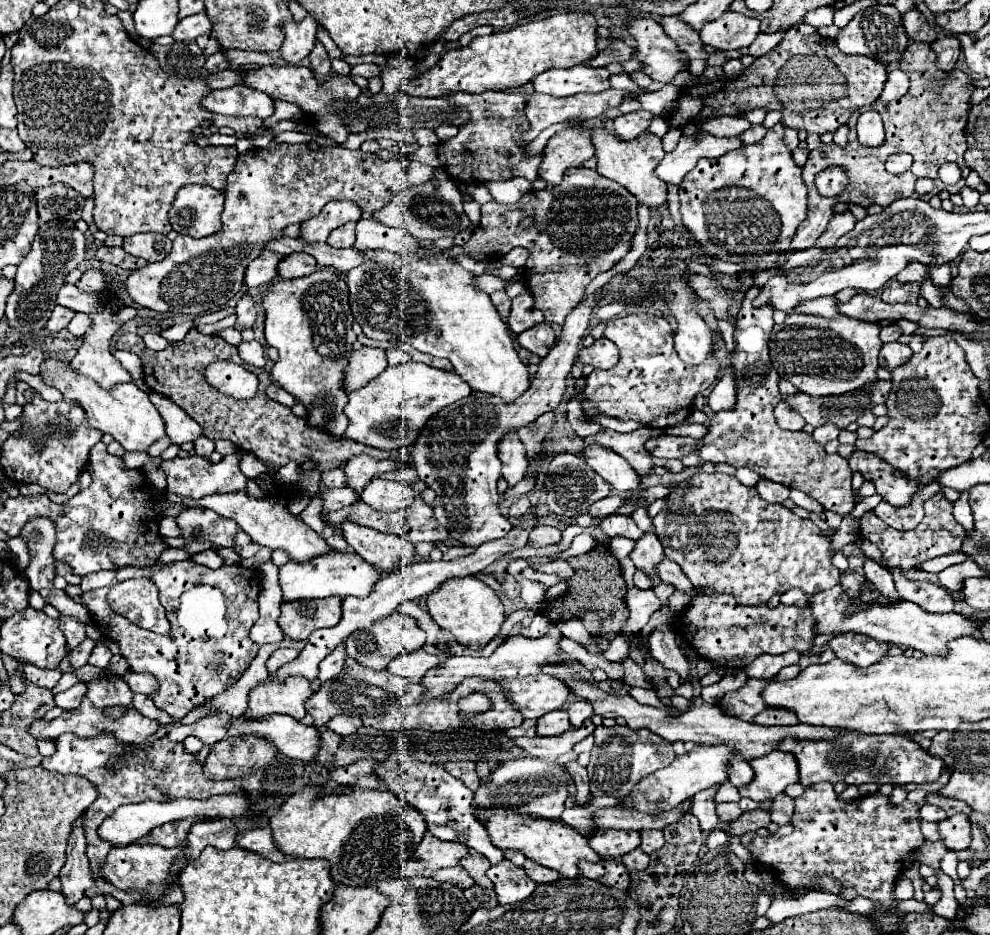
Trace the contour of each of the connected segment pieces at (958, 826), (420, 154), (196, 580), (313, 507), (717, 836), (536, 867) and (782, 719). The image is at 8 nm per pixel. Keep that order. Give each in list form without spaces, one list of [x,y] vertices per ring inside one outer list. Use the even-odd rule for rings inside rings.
[[[957,813],[953,817],[947,817],[937,823],[939,825],[939,835],[941,841],[947,849],[959,851],[967,849],[971,841],[971,829],[969,829],[969,817],[963,813]]]
[[[419,147],[419,149],[413,151],[411,155],[407,155],[407,159],[411,159],[411,161],[421,161],[421,163],[425,163],[425,165],[429,165],[429,167],[441,167],[439,157],[435,155],[435,149],[433,149],[433,147]]]
[[[177,561],[155,567],[155,571],[123,567],[117,571],[113,585],[131,577],[151,577],[157,585],[161,605],[165,607],[167,619],[171,621],[169,635],[161,637],[141,629],[123,615],[115,613],[107,603],[107,593],[111,587],[85,591],[81,595],[83,605],[103,629],[103,635],[119,643],[121,655],[129,659],[131,671],[153,673],[159,679],[159,693],[153,699],[155,705],[167,711],[173,721],[181,721],[193,707],[203,705],[217,693],[223,693],[227,687],[231,687],[255,659],[259,645],[251,643],[249,629],[259,617],[257,571],[243,565],[223,565],[219,569],[209,569],[197,565],[195,561]]]
[[[321,481],[319,483],[319,491],[311,497],[311,503],[307,505],[307,509],[299,515],[313,531],[317,531],[317,533],[323,533],[323,529],[325,529],[325,523],[323,523],[323,519],[321,519],[321,509],[323,509],[323,491],[327,491],[329,487]]]
[[[715,829],[707,837],[707,847],[725,847],[727,845],[727,833],[723,829]]]
[[[525,859],[525,865],[523,865],[523,867],[525,867],[527,875],[529,875],[535,883],[553,883],[553,881],[561,879],[561,875],[559,875],[557,871],[551,871],[551,869],[547,869],[547,867],[543,867],[543,865],[531,861],[531,859]]]
[[[767,707],[767,709],[763,709],[759,715],[755,715],[753,721],[763,723],[763,725],[795,725],[799,719],[797,719],[795,713],[789,711],[789,709]]]

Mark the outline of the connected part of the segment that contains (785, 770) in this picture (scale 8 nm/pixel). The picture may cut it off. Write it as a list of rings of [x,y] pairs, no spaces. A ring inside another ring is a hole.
[[[771,751],[769,755],[751,759],[749,763],[755,771],[755,779],[747,787],[739,787],[739,793],[757,803],[775,799],[787,785],[799,781],[799,765],[793,753]]]

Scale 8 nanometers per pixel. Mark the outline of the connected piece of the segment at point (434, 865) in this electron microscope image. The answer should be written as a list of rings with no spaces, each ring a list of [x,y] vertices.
[[[425,835],[413,855],[401,863],[398,876],[403,879],[414,876],[430,877],[438,869],[463,865],[465,855],[469,855],[467,845]]]

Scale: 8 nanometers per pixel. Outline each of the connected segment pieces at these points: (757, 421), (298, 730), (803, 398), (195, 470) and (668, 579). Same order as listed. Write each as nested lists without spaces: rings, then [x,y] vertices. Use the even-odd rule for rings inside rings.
[[[753,285],[745,293],[737,323],[735,323],[735,353],[731,363],[737,375],[737,405],[733,411],[719,411],[711,417],[709,435],[703,439],[699,457],[711,463],[729,463],[733,467],[749,467],[769,481],[783,483],[787,487],[799,487],[803,493],[815,497],[826,510],[841,517],[849,515],[855,507],[851,493],[851,467],[849,461],[839,455],[829,455],[809,433],[785,431],[775,423],[773,409],[781,401],[777,387],[779,373],[771,367],[769,359],[769,335],[773,329],[773,307],[753,307],[761,287]]]
[[[243,715],[231,719],[229,737],[247,733],[271,739],[283,755],[299,761],[313,761],[321,749],[319,731],[313,725],[303,725],[291,715],[271,715],[271,719],[259,719],[259,723],[247,723]]]
[[[879,381],[875,385],[867,385],[867,387],[861,387],[859,391],[853,391],[849,395],[829,395],[829,397],[809,397],[807,393],[795,393],[795,395],[787,395],[783,397],[783,403],[787,407],[791,407],[793,411],[797,411],[805,423],[813,425],[813,427],[819,427],[819,425],[827,425],[827,423],[833,423],[837,425],[839,429],[847,429],[849,423],[857,421],[859,415],[863,413],[869,413],[875,405],[879,403],[885,403],[887,397],[889,397],[889,391],[891,391],[891,381]]]
[[[237,453],[225,455],[219,463],[211,463],[207,457],[201,457],[201,455],[175,457],[169,461],[161,461],[159,467],[167,475],[167,489],[163,493],[175,493],[179,497],[201,499],[201,497],[213,495],[213,493],[235,493],[235,491],[247,489],[247,477],[239,469]]]
[[[665,559],[663,563],[659,563],[659,581],[675,585],[675,587],[677,587],[677,591],[691,595],[693,599],[697,597],[697,595],[693,595],[693,593],[695,593],[695,589],[691,587],[691,583],[689,583],[687,575],[681,571],[681,567],[679,567],[675,561]]]

